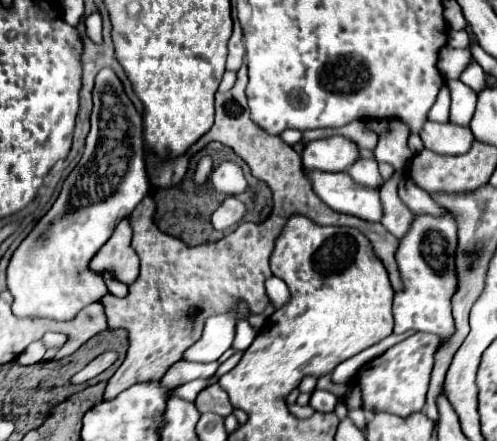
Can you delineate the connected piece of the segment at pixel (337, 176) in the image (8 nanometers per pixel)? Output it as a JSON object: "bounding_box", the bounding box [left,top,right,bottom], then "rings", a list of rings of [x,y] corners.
{"bounding_box":[303,169,381,223],"rings":[[[303,169],[303,173],[311,181],[313,191],[335,211],[349,213],[375,223],[381,219],[379,191],[371,191],[369,187],[353,183],[347,173],[325,173],[309,169]]]}

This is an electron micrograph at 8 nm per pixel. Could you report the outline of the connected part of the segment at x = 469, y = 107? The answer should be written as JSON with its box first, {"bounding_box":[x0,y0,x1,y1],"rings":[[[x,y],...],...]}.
{"bounding_box":[447,79,477,125],"rings":[[[459,79],[447,81],[447,85],[451,93],[451,119],[449,121],[457,125],[469,125],[475,111],[475,103],[477,103],[477,93]]]}

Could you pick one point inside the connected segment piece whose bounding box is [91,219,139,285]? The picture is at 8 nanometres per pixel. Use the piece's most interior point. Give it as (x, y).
(117, 256)

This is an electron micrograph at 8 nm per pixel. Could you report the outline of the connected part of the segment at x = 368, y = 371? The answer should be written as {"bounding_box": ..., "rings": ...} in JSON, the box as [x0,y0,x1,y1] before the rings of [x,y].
{"bounding_box":[357,333,439,417],"rings":[[[415,333],[401,343],[387,349],[383,355],[369,361],[357,375],[357,383],[363,391],[363,407],[369,411],[389,411],[407,417],[425,407],[425,395],[429,389],[429,375],[439,349],[439,337],[431,333]]]}

